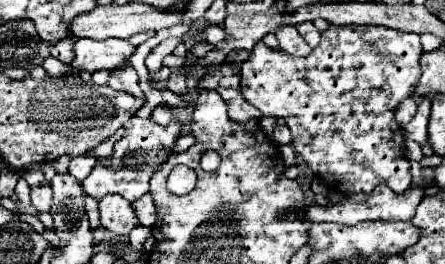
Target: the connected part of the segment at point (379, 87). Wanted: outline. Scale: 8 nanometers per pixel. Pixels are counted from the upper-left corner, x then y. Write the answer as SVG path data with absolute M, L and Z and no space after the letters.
M330 25L322 33L322 41L308 57L294 57L284 51L274 51L258 43L242 69L242 95L264 115L274 115L286 121L292 131L292 147L302 161L318 175L330 189L344 195L370 193L378 185L388 185L396 193L404 193L412 185L410 161L402 155L404 135L394 119L394 109L400 101L412 95L416 79L420 79L422 45L416 33L402 33L386 27L352 27L336 31Z

